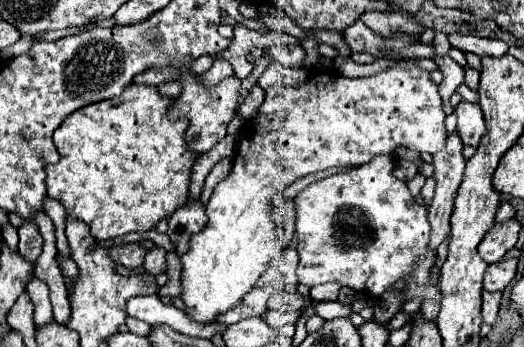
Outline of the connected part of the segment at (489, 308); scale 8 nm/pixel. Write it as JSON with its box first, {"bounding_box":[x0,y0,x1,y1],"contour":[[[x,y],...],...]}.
{"bounding_box":[483,291,501,325],"contour":[[[483,291],[483,321],[493,325],[497,321],[497,311],[501,303],[501,293]]]}

